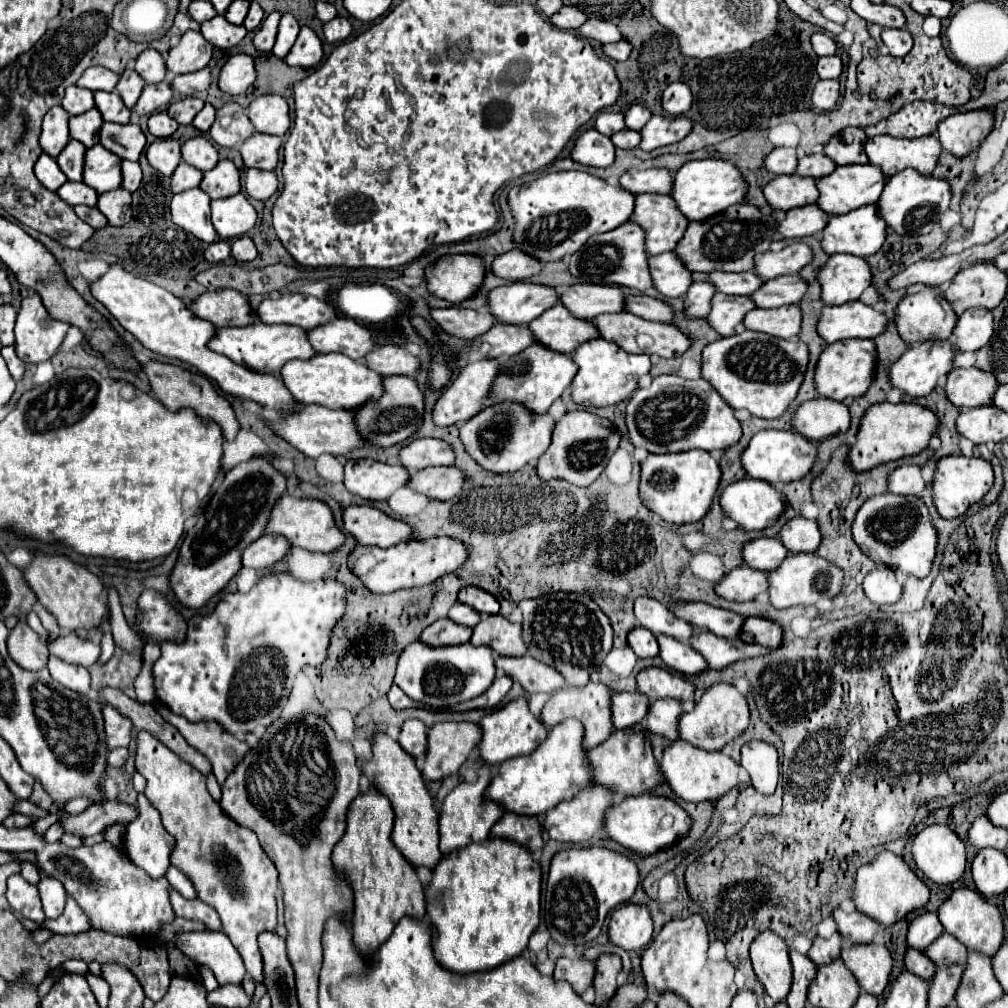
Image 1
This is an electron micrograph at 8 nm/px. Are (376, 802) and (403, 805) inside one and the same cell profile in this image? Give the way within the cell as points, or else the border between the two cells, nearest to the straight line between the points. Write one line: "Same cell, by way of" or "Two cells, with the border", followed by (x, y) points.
Two cells, with the border (371, 783), (375, 784), (376, 788), (383, 792), (392, 803), (395, 814), (392, 840), (396, 848), (402, 852), (404, 858), (416, 868)

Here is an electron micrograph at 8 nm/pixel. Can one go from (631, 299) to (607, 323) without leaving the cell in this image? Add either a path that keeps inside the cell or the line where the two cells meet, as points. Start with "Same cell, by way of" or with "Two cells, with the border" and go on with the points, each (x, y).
Two cells, with the border (625, 311), (631, 312), (632, 314), (635, 314), (636, 316), (643, 318), (644, 320), (651, 320), (654, 322), (663, 323), (673, 323)

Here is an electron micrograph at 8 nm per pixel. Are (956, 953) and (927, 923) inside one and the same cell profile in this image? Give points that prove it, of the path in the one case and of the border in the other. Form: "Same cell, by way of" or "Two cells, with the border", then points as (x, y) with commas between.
Two cells, with the border (924, 951), (945, 931)

